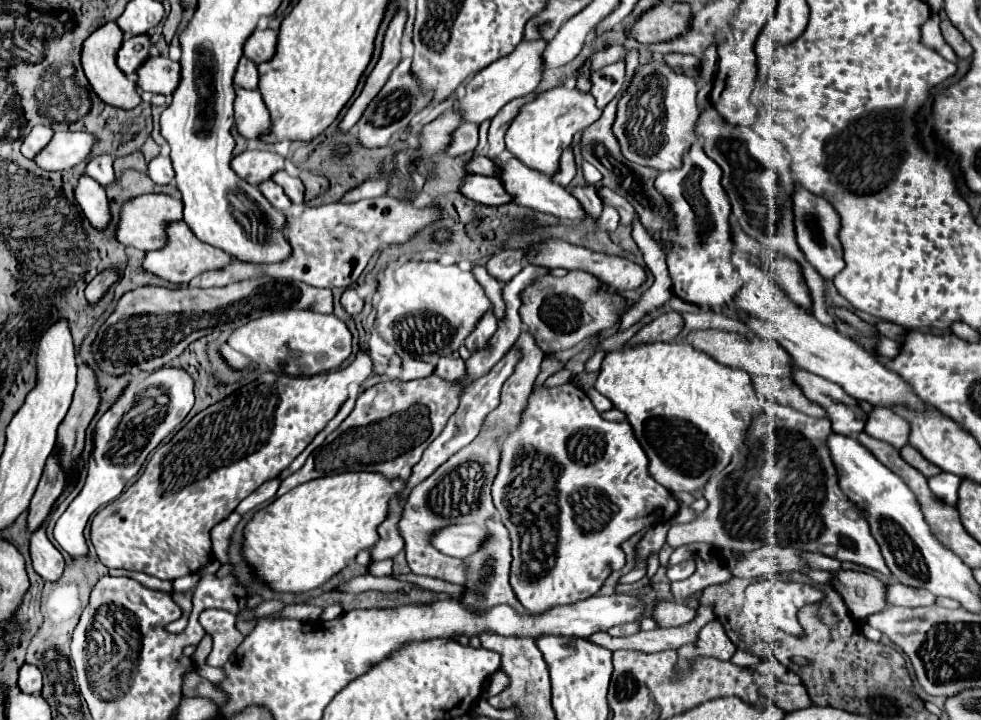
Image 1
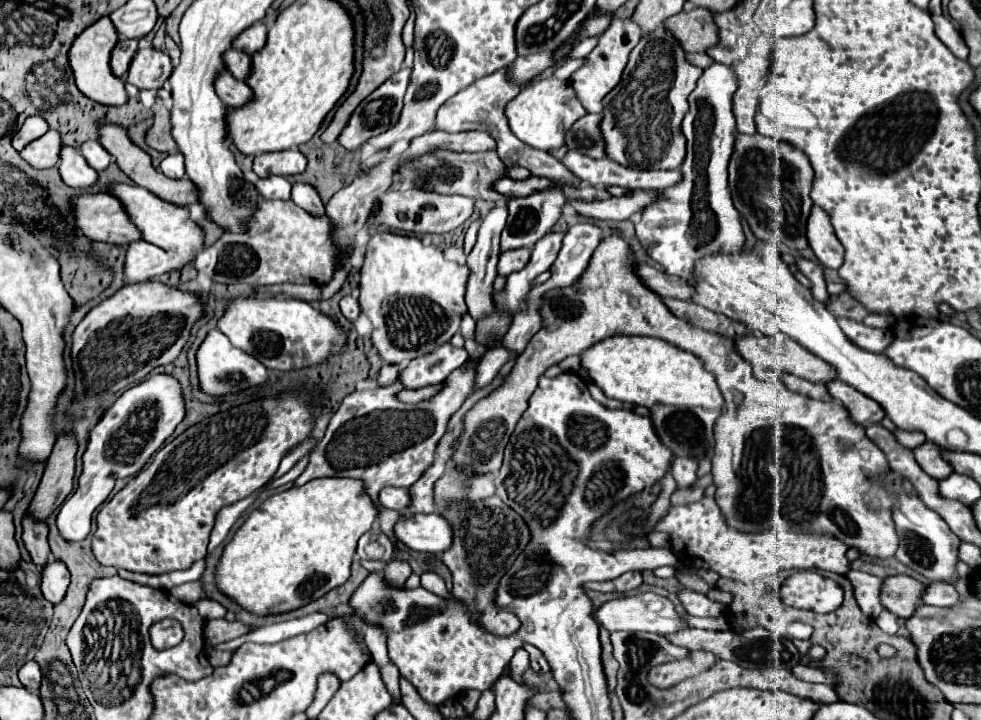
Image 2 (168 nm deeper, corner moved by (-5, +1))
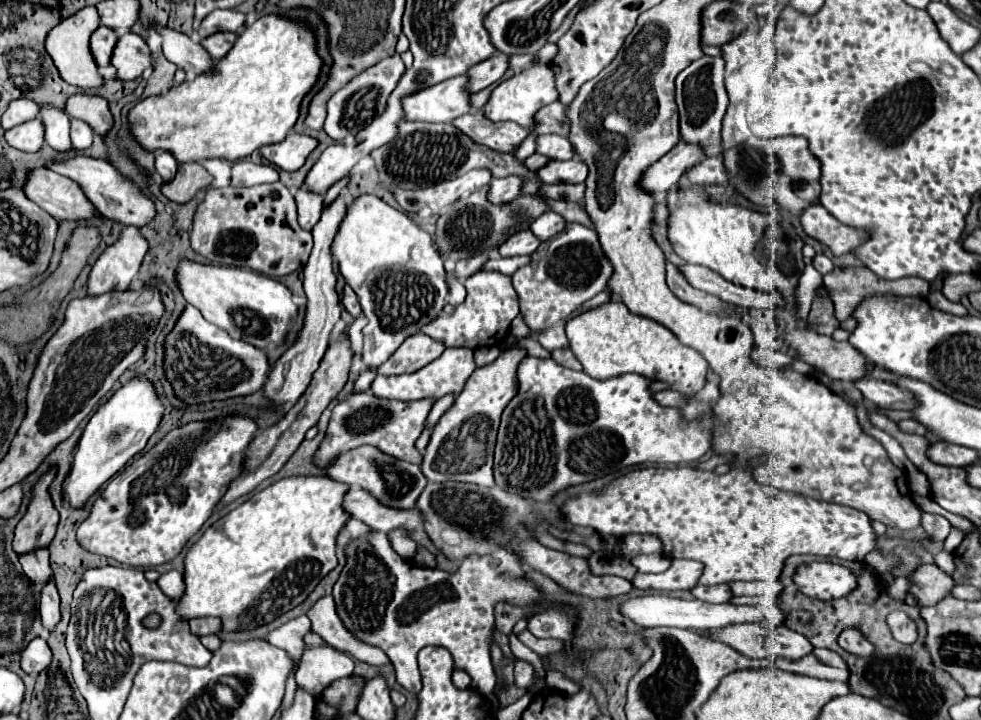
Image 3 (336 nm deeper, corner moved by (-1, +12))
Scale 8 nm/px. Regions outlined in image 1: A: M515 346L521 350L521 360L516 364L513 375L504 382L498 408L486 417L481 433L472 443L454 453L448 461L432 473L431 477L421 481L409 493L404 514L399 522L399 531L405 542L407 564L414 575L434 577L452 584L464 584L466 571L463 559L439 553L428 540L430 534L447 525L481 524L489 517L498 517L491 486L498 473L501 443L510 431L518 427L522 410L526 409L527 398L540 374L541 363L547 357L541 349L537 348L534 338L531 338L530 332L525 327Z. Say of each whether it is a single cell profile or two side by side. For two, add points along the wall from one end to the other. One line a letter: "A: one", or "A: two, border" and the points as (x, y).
A: one

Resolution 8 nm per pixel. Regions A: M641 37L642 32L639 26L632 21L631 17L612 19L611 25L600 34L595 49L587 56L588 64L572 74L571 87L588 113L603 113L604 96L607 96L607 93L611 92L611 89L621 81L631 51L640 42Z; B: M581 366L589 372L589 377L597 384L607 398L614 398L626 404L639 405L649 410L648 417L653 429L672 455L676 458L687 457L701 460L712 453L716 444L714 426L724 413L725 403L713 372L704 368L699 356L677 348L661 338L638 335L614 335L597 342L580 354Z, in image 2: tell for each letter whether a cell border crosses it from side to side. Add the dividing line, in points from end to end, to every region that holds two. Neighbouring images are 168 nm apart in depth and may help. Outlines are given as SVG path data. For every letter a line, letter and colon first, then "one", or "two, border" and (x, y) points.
A: one
B: one

